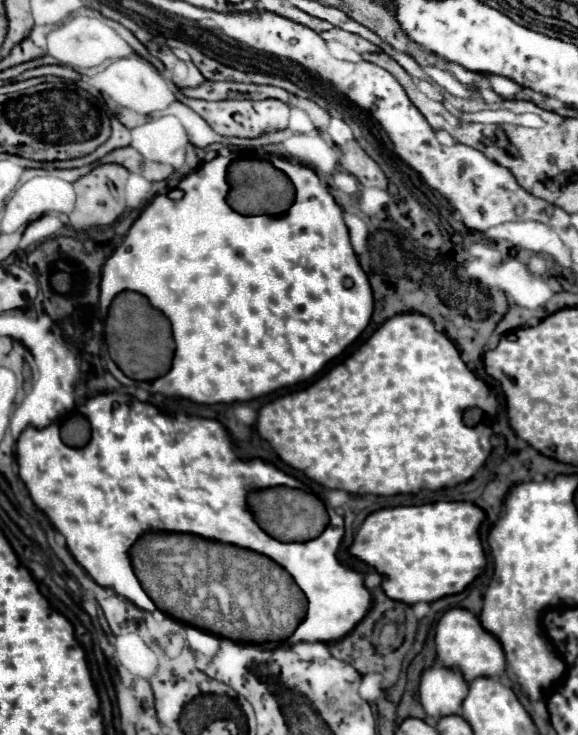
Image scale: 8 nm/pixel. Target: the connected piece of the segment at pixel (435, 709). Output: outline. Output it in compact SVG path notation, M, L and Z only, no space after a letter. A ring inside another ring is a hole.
M434 664L422 672L418 692L424 712L442 718L460 712L460 704L468 694L468 682L456 668Z

